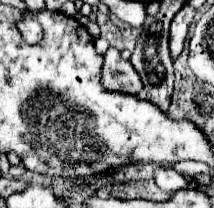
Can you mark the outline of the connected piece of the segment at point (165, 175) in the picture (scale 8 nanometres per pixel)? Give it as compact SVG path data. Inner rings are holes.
M160 166L160 168L156 168L154 180L156 180L156 184L158 184L164 192L178 192L180 188L186 188L186 186L188 186L188 180L186 180L180 172L176 172L174 168L170 168L170 166Z

